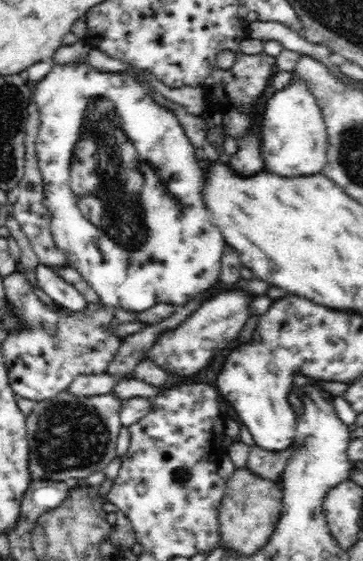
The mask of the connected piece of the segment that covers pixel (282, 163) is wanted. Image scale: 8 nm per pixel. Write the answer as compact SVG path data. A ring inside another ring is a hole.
M292 77L289 86L277 90L267 100L261 130L264 169L281 177L322 173L327 163L327 126L321 108L306 83Z

